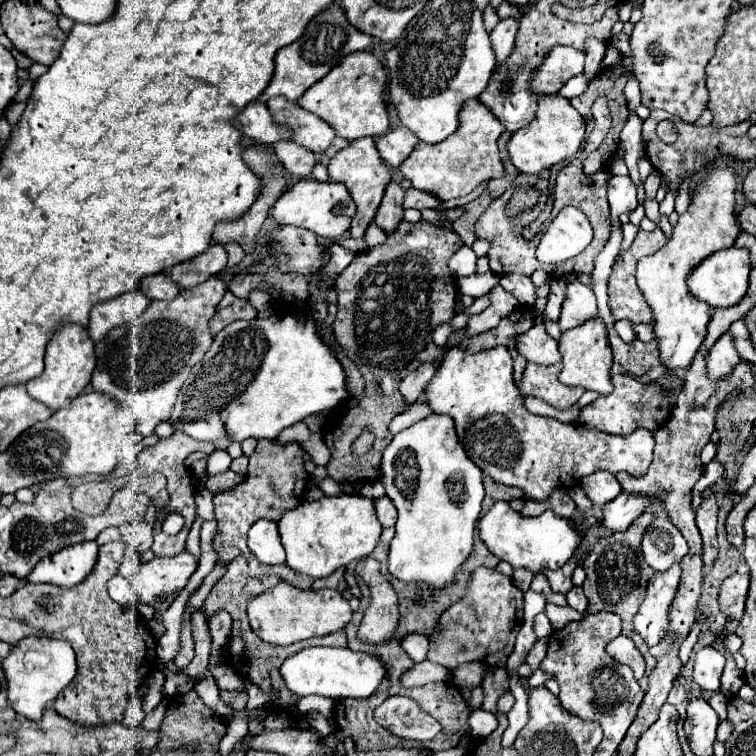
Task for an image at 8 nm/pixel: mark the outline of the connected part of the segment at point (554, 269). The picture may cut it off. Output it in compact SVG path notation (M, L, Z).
M586 140L586 142L584 142L584 148L582 148L582 152L580 152L580 156L574 158L574 160L570 160L570 162L558 172L558 176L556 176L556 184L554 184L553 193L553 210L549 219L554 219L564 206L578 206L578 208L582 208L582 212L586 212L586 216L588 216L590 222L592 222L594 240L592 240L590 248L586 248L586 252L578 254L574 260L566 260L566 262L562 262L562 264L548 266L548 272L550 272L550 276L554 276L554 278L562 278L562 276L568 276L568 274L572 274L572 272L578 272L578 274L584 274L584 272L588 274L588 272L592 272L592 270L594 270L594 260L596 260L596 256L602 252L604 244L606 244L608 238L610 238L610 214L608 214L606 182L604 182L606 178L602 178L602 174L586 176L586 174L582 172L582 162L584 162L584 158L586 158L592 150L596 150L600 144L602 144L602 140Z

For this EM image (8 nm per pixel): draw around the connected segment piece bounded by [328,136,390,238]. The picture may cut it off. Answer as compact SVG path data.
M368 136L368 138L358 138L354 142L350 142L348 148L340 150L330 160L328 174L330 174L330 182L342 182L348 188L352 200L356 202L356 216L354 216L352 226L350 226L350 236L362 238L368 224L374 220L374 216L380 208L380 202L384 198L384 190L390 182L390 166L386 166L384 160L380 158L376 144L374 144L374 138Z

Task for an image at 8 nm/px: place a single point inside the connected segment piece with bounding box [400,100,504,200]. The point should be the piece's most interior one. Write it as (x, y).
(453, 168)

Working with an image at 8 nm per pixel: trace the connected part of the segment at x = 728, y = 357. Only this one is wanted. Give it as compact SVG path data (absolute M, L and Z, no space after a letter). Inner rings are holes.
M726 332L726 334L722 334L722 338L718 338L714 348L710 350L710 356L706 360L708 372L714 378L726 378L738 362L740 362L740 356L736 352L734 338L730 332Z

